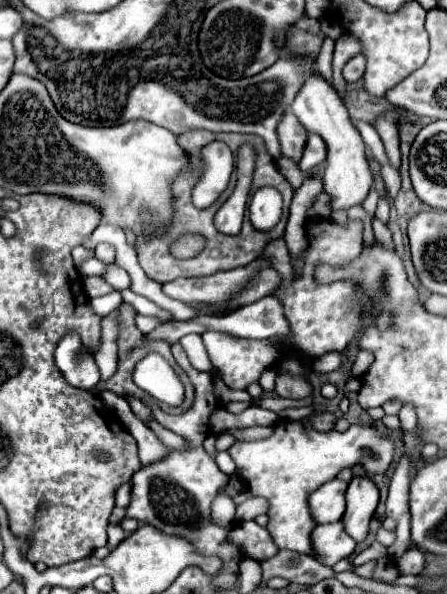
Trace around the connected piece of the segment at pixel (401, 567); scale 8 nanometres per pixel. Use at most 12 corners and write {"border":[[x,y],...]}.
{"border":[[408,549],[396,563],[400,575],[422,573],[424,555]]}

